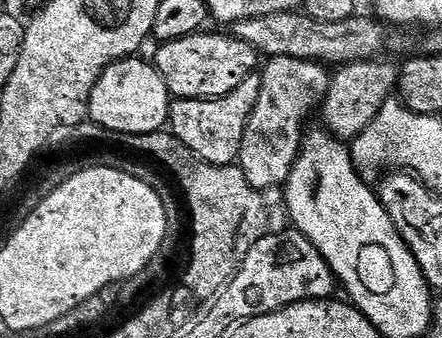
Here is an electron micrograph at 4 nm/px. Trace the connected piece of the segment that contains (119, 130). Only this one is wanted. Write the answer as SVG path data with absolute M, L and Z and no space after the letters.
M132 56L113 62L97 80L91 93L87 113L90 121L111 130L116 136L125 134L157 134L168 125L172 97L167 91L165 80L150 61L142 62L142 57Z

